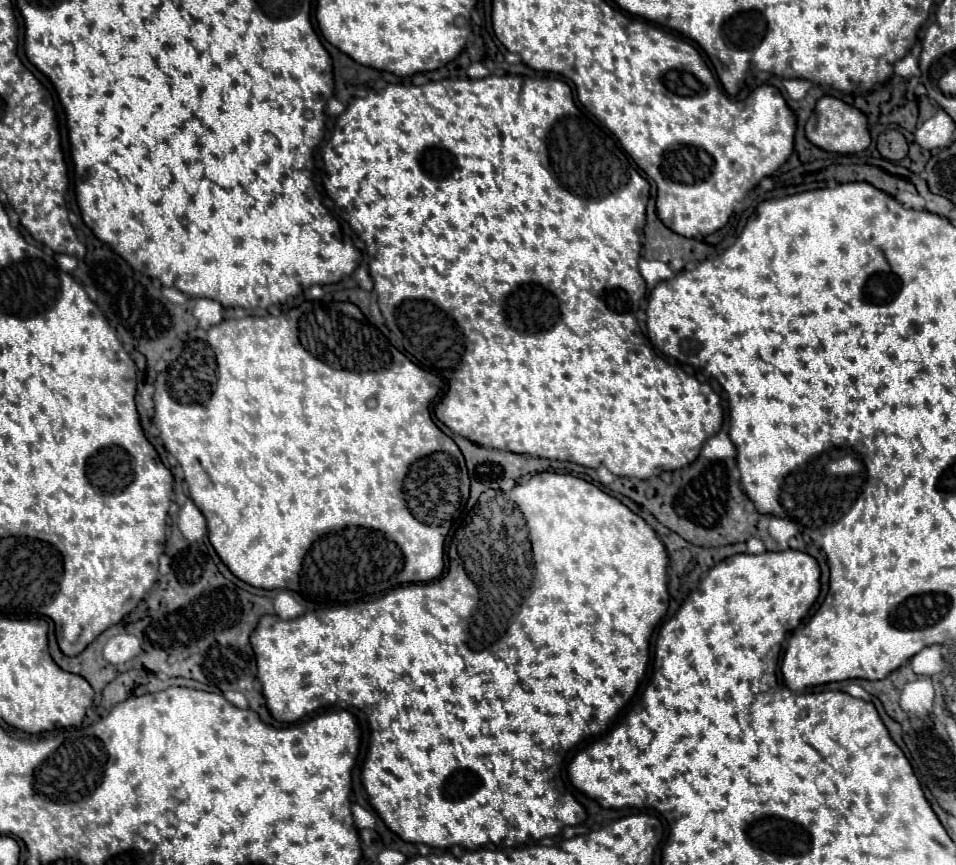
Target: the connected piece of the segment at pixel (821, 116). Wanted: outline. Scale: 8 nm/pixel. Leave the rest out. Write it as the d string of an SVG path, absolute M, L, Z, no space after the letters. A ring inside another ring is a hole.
M823 97L817 101L811 117L805 123L805 137L809 143L829 153L859 153L871 143L865 115L835 97Z

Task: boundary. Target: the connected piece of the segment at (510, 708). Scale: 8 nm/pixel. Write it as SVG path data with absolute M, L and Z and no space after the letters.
M550 471L519 477L511 491L485 491L461 527L465 527L465 531L473 531L473 535L459 535L457 529L447 553L449 571L443 577L428 583L399 585L375 601L307 611L291 621L275 621L275 615L263 615L259 619L259 627L251 635L251 647L255 651L257 679L261 683L265 705L271 717L279 723L295 723L307 713L315 713L329 705L355 707L367 715L371 737L361 769L361 781L367 791L369 805L395 835L403 841L425 843L429 847L461 845L477 849L487 843L497 847L515 847L529 839L539 841L543 837L555 837L563 827L585 821L585 809L575 801L571 791L565 789L567 783L563 781L561 767L573 745L589 735L599 735L609 727L611 719L627 705L639 685L639 679L645 675L649 661L649 637L669 605L669 559L655 531L615 497L603 493L585 479Z

